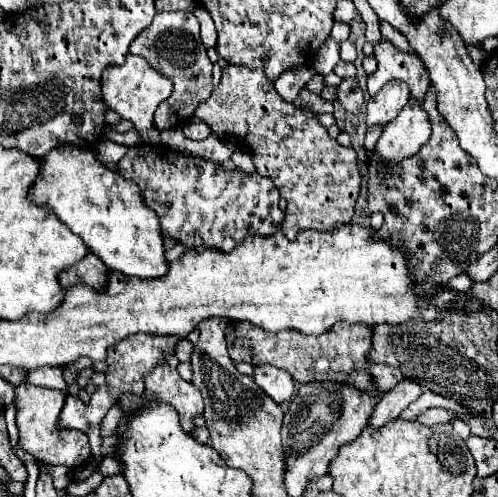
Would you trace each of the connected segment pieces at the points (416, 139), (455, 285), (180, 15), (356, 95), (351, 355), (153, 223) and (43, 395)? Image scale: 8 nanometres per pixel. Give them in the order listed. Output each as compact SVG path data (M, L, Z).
M410 100L394 122L384 126L380 140L376 142L376 152L384 162L400 162L408 156L414 156L422 144L432 136L432 120L424 110L424 104Z
M464 272L462 276L456 276L454 280L450 280L450 282L448 282L448 288L458 290L458 292L468 292L472 286L474 286L474 280L470 280L468 272Z
M158 12L148 28L144 28L136 40L130 44L130 54L138 54L146 58L156 70L164 76L172 78L174 90L168 100L164 100L156 114L154 126L158 130L176 128L186 118L194 114L194 110L210 98L212 94L212 62L206 54L206 48L200 40L200 24L192 12Z
M354 78L350 80L342 80L342 84L338 86L338 102L346 108L346 110L358 110L364 104L364 96L362 90L358 88L358 82Z
M230 322L226 328L228 354L234 362L250 362L258 364L274 364L292 374L298 384L308 382L338 382L346 386L354 386L360 394L378 394L378 386L374 384L372 374L368 372L368 352L372 348L372 328L336 322L324 336L306 336L298 330L280 330L268 332L252 322Z
M70 144L54 148L42 158L42 166L42 176L30 192L32 200L48 206L74 234L86 240L90 252L94 252L110 270L138 278L160 278L168 274L160 220L154 210L142 202L138 186L132 186L134 182L122 178L116 170L106 168L88 148Z
M22 384L16 388L16 422L20 430L20 448L32 454L38 462L60 464L66 468L80 468L92 458L88 436L80 430L58 428L58 416L64 406L64 392L52 388L40 388L34 384Z

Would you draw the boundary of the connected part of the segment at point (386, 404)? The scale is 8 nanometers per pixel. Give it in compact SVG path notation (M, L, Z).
M402 380L398 386L394 386L388 394L384 394L380 398L380 402L374 406L374 412L372 416L368 418L368 426L372 428L378 428L378 426L384 426L386 422L390 420L396 420L400 416L400 412L410 404L414 402L418 396L422 394L420 386L414 384L414 382L408 382L408 380Z

